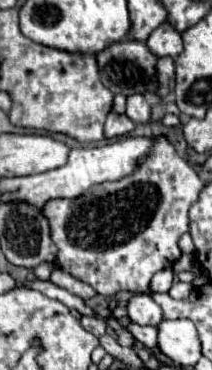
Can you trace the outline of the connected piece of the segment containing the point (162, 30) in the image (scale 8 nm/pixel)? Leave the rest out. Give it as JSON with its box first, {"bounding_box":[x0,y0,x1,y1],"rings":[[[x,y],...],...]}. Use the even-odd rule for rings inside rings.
{"bounding_box":[145,25,183,57],"rings":[[[159,25],[149,39],[145,41],[145,45],[149,45],[149,49],[153,49],[153,53],[157,53],[157,57],[177,57],[183,51],[183,41],[181,35],[169,25]]]}

